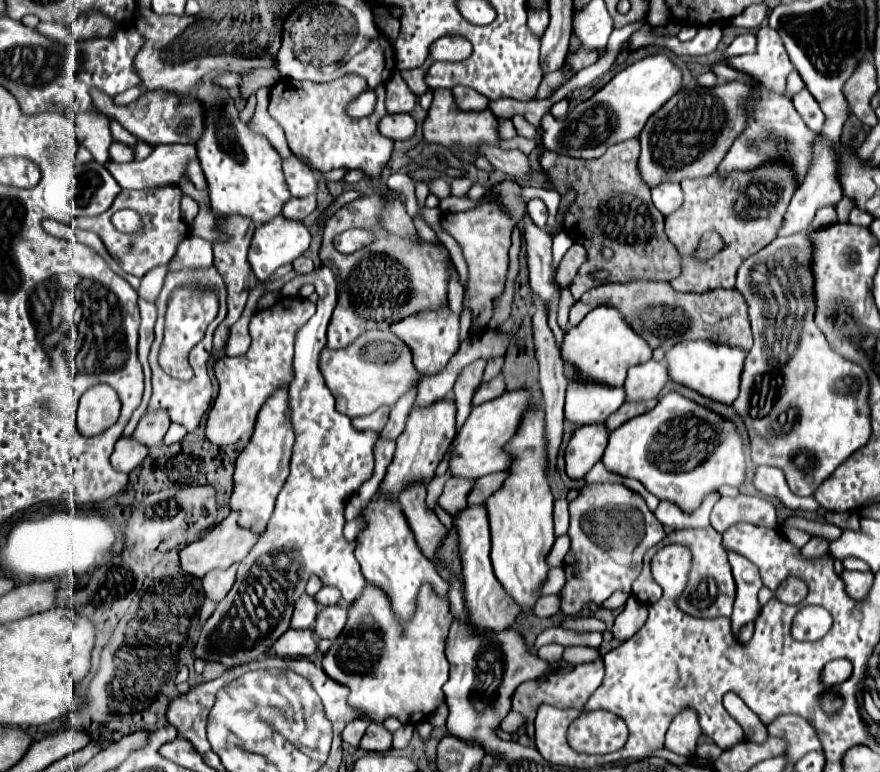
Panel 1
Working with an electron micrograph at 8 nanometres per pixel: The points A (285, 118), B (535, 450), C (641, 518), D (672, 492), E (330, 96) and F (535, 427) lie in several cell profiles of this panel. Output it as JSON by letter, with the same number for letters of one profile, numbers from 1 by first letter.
{"A":1,"B":2,"C":3,"D":4,"E":1,"F":2}

